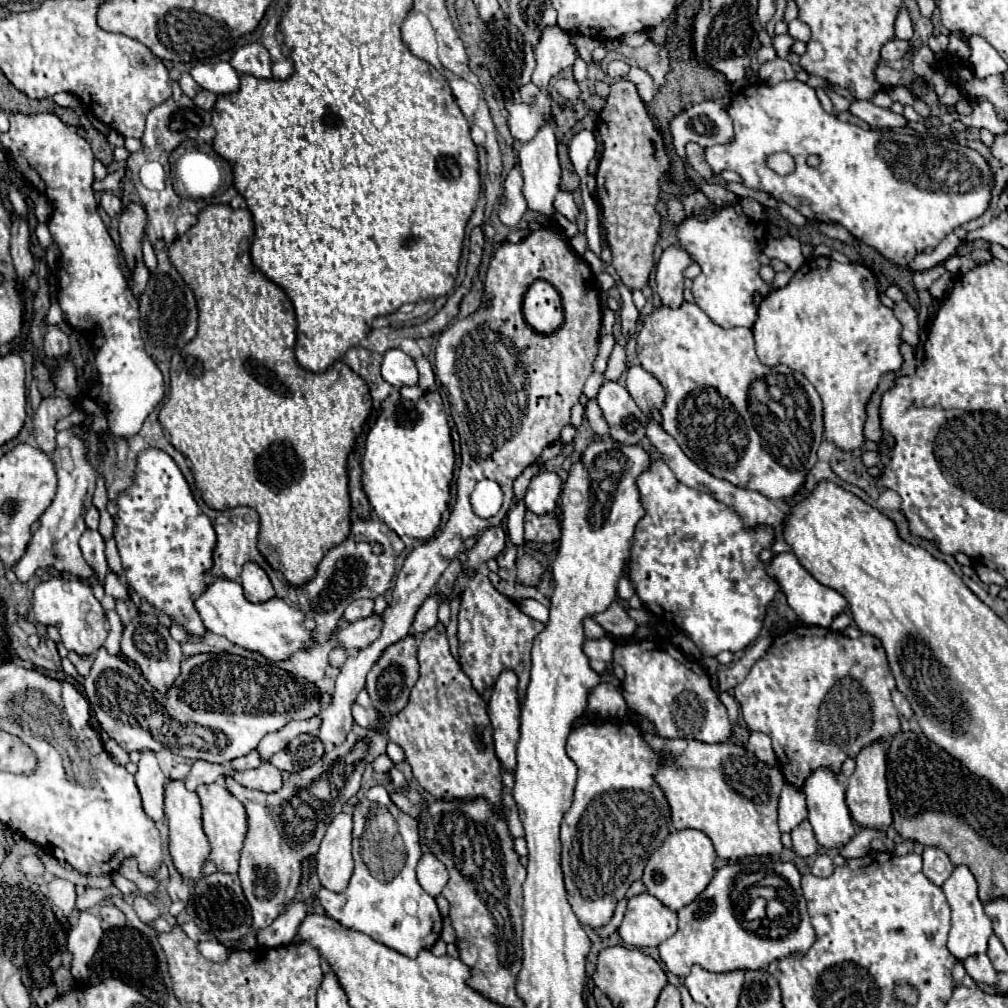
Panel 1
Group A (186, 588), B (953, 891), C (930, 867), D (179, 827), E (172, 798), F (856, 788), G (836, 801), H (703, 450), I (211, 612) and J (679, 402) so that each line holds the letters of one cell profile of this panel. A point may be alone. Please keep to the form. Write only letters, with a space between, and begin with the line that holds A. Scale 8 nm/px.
A
B
C
D E
F
G
H J
I

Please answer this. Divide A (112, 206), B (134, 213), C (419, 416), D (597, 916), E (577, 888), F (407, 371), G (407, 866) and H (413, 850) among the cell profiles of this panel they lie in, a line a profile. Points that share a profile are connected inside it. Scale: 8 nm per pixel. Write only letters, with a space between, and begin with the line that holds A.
A
B
C
D E
F
G H

